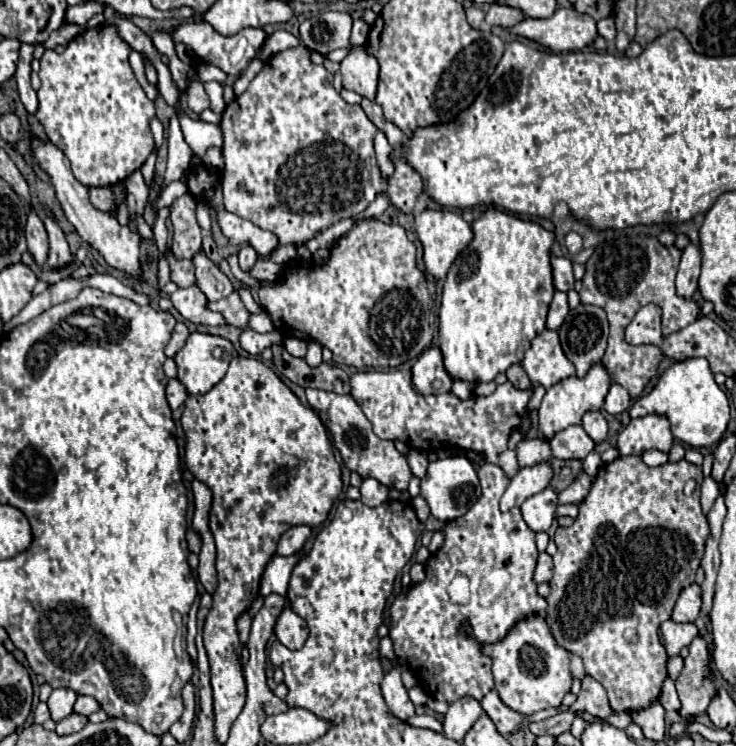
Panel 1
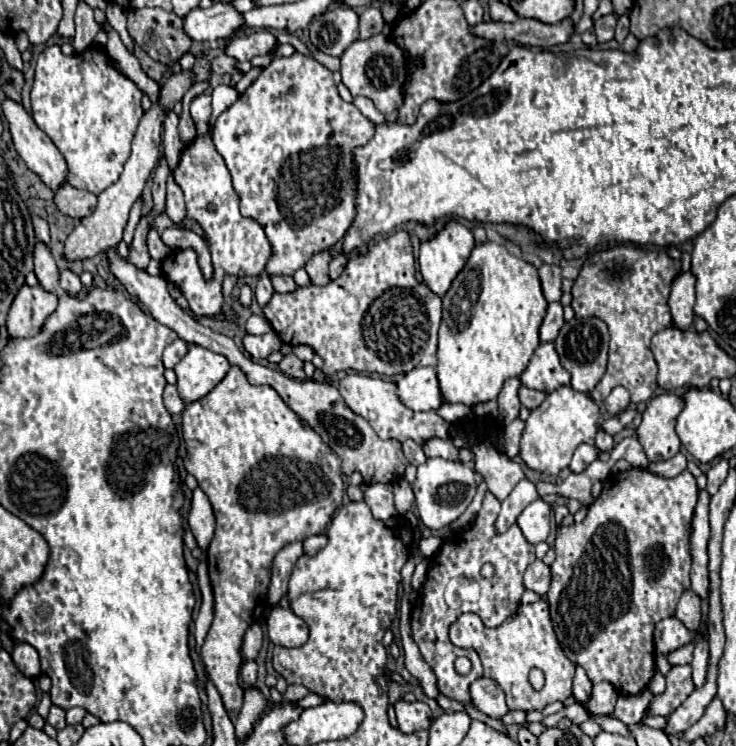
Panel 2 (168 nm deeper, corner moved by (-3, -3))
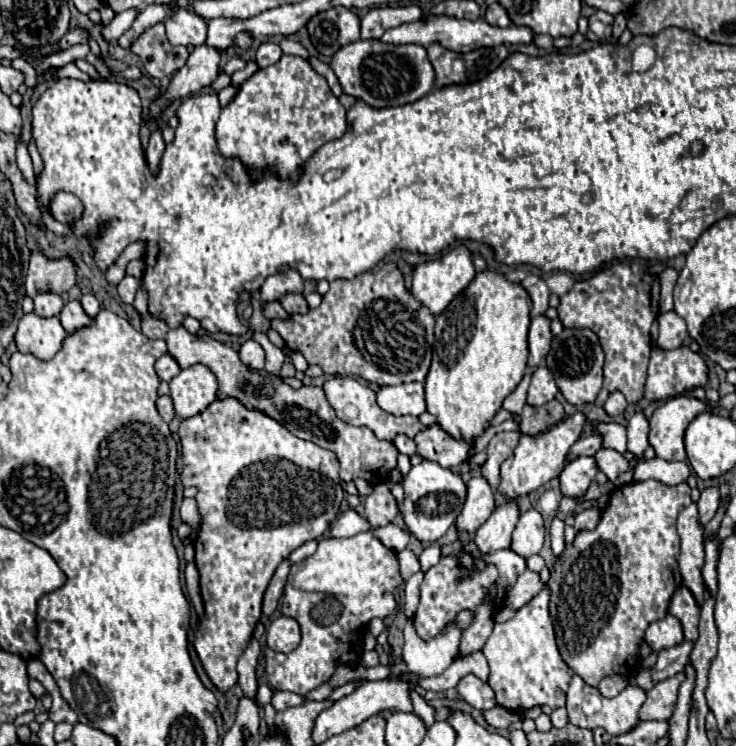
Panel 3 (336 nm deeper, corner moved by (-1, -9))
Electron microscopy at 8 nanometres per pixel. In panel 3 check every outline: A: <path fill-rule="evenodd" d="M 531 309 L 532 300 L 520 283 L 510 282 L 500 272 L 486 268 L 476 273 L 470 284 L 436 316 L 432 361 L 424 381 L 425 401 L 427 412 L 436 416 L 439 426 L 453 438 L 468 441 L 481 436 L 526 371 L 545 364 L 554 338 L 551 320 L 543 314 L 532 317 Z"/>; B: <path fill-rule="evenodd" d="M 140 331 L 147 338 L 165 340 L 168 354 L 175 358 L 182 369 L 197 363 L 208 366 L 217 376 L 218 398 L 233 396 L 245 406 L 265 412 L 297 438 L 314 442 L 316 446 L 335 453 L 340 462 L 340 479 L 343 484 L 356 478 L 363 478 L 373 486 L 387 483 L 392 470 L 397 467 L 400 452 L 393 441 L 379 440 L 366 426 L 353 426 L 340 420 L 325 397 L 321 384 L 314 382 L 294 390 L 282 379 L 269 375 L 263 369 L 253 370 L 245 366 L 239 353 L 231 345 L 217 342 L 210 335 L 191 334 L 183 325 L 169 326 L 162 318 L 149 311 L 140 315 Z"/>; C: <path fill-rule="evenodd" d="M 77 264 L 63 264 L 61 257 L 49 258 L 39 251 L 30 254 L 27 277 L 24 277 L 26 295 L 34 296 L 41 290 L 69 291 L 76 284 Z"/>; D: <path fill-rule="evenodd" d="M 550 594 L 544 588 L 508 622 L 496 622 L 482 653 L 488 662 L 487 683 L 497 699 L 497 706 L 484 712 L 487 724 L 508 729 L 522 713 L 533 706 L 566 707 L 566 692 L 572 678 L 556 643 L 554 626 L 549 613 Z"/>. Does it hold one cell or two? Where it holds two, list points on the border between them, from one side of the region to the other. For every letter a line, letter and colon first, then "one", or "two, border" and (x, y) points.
A: two, border (532, 317), (527, 333), (527, 365), (529, 367)
B: one
C: one
D: two, border (497, 705), (511, 709), (520, 716)

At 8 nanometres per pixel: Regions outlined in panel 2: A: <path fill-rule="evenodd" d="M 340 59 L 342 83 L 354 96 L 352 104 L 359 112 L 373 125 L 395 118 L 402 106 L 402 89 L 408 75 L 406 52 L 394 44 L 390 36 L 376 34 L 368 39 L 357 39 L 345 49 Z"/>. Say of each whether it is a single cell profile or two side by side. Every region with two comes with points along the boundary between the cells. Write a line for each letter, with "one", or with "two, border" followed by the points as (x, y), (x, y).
A: two, border (354, 97), (356, 95), (365, 95), (387, 118)

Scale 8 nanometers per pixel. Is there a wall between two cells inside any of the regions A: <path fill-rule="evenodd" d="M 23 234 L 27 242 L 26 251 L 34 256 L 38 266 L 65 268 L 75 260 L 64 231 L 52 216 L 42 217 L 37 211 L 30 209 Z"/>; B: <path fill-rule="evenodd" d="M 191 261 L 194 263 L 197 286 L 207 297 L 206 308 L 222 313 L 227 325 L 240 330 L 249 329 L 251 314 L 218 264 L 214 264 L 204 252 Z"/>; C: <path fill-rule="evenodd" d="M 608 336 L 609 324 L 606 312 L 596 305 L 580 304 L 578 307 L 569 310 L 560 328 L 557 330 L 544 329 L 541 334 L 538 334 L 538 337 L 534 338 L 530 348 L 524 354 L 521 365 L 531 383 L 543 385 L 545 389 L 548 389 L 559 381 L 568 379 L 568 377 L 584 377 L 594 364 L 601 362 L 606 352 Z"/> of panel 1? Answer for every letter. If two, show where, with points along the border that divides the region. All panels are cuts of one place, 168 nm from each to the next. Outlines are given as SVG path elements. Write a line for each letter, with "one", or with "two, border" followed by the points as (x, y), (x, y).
A: two, border (43, 217), (42, 221), (48, 237), (48, 252), (45, 265)
B: two, border (233, 292), (217, 300), (207, 300)
C: two, border (557, 329), (562, 352), (573, 365), (576, 375)

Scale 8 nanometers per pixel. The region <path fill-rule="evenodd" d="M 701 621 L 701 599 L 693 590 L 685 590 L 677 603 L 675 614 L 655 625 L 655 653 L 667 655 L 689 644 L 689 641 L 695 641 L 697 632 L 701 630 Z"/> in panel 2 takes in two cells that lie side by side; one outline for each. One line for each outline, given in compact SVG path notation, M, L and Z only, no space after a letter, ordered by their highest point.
M690 589L683 592L679 603L677 603L674 616L678 620L681 620L690 632L697 634L701 630L701 599L693 590Z
M674 615L664 618L655 625L654 631L654 649L656 654L669 654L681 646L689 644L689 641L695 641L694 632L687 630L681 620Z

